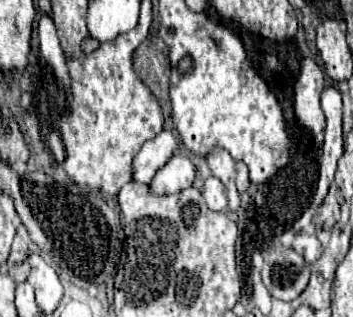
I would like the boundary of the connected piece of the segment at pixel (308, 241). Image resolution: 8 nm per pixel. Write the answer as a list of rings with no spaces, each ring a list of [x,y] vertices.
[[[304,233],[296,235],[296,239],[294,239],[294,243],[292,243],[292,249],[294,249],[296,253],[300,253],[306,263],[314,263],[314,261],[318,261],[320,255],[322,255],[322,245],[320,245],[320,241],[318,241],[316,237],[304,235]]]

